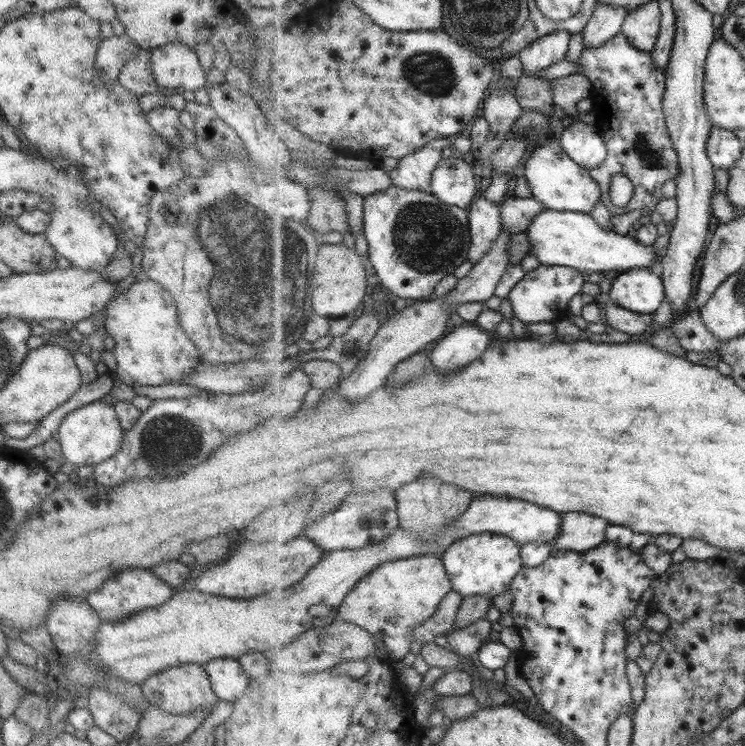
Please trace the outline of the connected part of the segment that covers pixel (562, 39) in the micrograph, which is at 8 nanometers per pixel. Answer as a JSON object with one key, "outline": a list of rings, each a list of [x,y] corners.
{"outline":[[[558,31],[523,48],[518,55],[524,64],[524,75],[535,76],[539,72],[545,72],[555,62],[561,62],[569,52],[569,42],[571,34]]]}

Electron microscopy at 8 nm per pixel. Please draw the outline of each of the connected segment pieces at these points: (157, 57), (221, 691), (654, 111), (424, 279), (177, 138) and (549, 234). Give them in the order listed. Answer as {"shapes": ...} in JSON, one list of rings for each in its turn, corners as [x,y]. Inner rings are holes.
{"shapes":[[[[181,42],[161,44],[150,49],[151,76],[157,86],[175,91],[196,91],[203,88],[205,72],[199,65],[195,51]]],[[[235,658],[211,659],[203,668],[218,699],[233,702],[241,698],[248,687],[250,679]]],[[[622,33],[599,48],[584,47],[578,72],[591,81],[595,98],[603,98],[603,116],[597,117],[596,126],[605,138],[609,157],[591,172],[601,185],[602,202],[612,215],[621,216],[639,208],[656,210],[663,200],[663,184],[671,180],[677,185],[681,160],[671,140],[664,112],[666,74],[659,71],[653,54],[638,49]],[[615,174],[627,176],[635,185],[635,192],[627,206],[617,206],[611,200],[611,184]]],[[[393,186],[383,192],[371,193],[364,202],[364,224],[369,243],[368,258],[376,270],[375,277],[402,299],[429,298],[441,280],[455,275],[455,271],[469,260],[471,236],[468,210],[445,204],[431,192]]],[[[162,103],[146,113],[149,126],[177,149],[193,146],[197,140],[194,130],[189,130],[181,124],[177,110]]],[[[545,209],[533,219],[526,230],[531,238],[531,252],[543,265],[568,266],[581,272],[601,272],[609,275],[626,273],[633,268],[652,268],[657,250],[635,237],[605,230],[591,214],[585,212],[559,212]]]]}

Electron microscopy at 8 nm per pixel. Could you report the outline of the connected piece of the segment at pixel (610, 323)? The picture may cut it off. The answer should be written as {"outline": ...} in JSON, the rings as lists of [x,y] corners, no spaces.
{"outline":[[[609,301],[605,310],[604,323],[610,328],[625,332],[633,338],[639,338],[647,332],[654,321],[654,315],[630,311],[628,308]]]}

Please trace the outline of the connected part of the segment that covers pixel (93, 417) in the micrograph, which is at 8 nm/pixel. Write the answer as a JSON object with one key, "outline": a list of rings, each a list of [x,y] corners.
{"outline":[[[100,399],[65,415],[55,433],[64,460],[77,467],[89,465],[93,467],[99,462],[111,458],[117,452],[124,431],[119,427],[112,404]]]}

